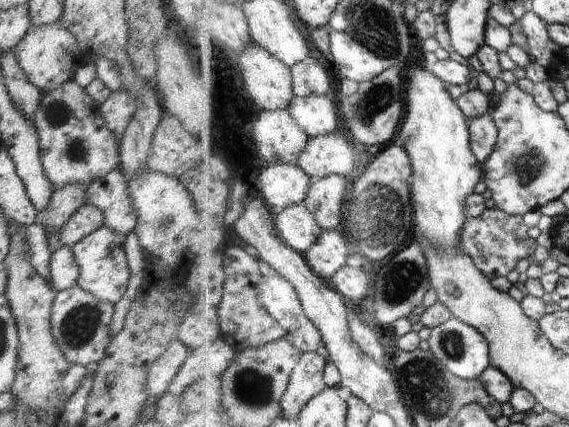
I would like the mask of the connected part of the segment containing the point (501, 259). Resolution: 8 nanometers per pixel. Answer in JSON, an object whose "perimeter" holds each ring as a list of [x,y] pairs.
{"perimeter":[[[495,206],[488,208],[481,216],[467,220],[460,236],[460,243],[465,252],[474,257],[478,267],[494,281],[495,278],[509,276],[521,260],[532,260],[539,244],[537,239],[529,236],[528,230],[529,225],[525,224],[523,216],[509,214]]]}

